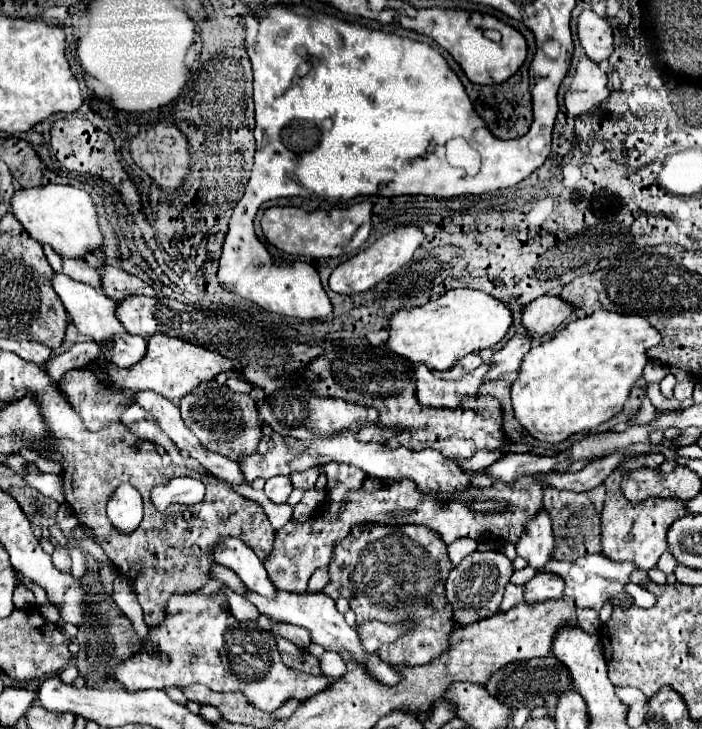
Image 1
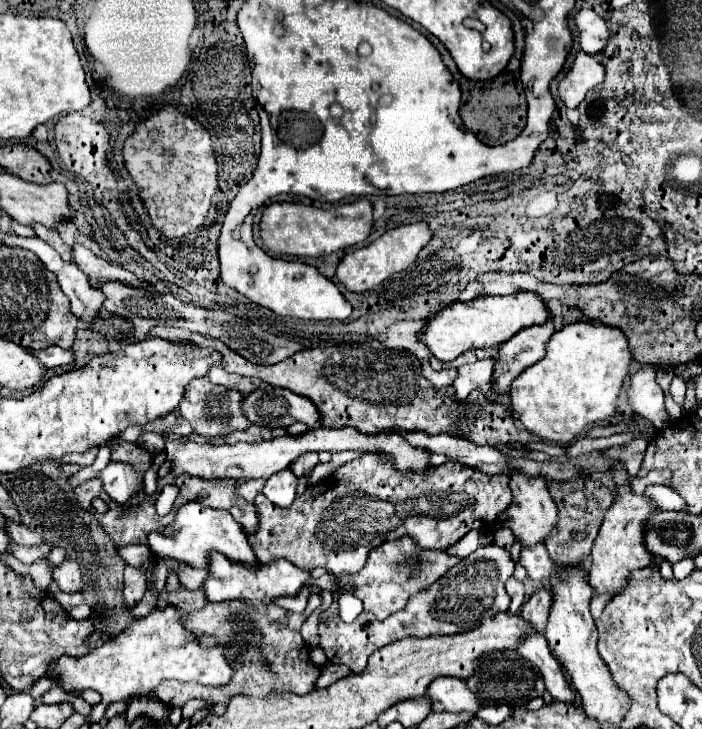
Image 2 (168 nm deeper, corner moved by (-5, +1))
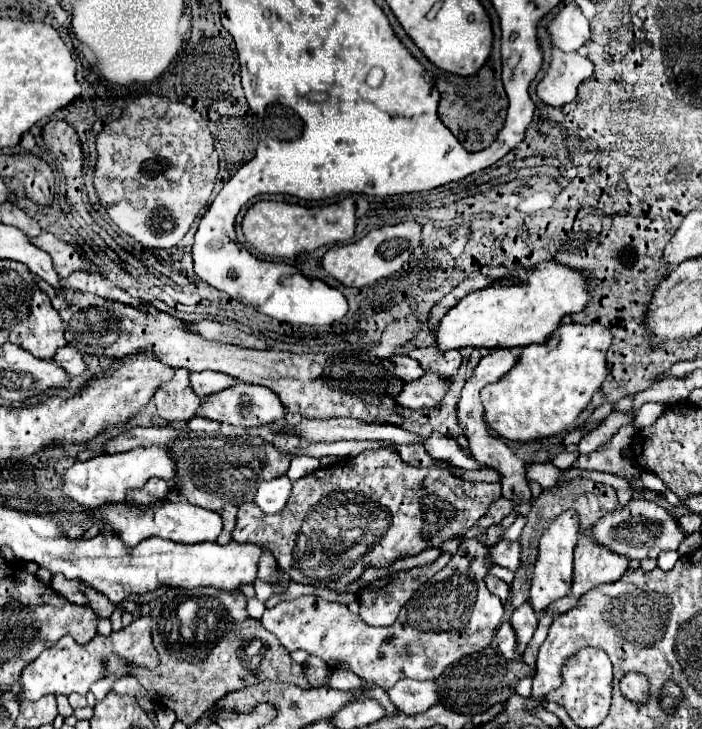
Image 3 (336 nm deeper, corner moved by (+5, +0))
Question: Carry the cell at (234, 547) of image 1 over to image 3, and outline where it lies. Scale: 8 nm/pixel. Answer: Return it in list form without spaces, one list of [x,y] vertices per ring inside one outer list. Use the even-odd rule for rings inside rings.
[[[186,500],[168,502],[160,506],[134,506],[134,504],[110,504],[98,508],[102,522],[110,526],[128,546],[136,546],[146,538],[158,536],[164,540],[198,544],[198,542],[216,542],[222,532],[222,518],[214,510],[206,510],[200,506],[192,506]]]

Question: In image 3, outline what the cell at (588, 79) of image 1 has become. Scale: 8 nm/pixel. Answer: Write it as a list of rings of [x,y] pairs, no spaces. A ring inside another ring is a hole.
[[[558,48],[552,50],[552,62],[546,76],[540,80],[536,92],[542,102],[554,108],[562,108],[564,104],[576,98],[578,86],[590,78],[594,72],[594,64],[580,56],[578,52],[562,52]]]

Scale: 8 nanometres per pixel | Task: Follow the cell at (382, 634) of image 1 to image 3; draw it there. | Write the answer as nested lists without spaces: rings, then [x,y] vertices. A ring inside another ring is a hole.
[[[464,540],[458,548],[458,552],[452,556],[446,568],[436,572],[426,584],[422,584],[414,596],[404,604],[400,610],[396,622],[388,628],[374,628],[368,626],[358,614],[352,614],[348,606],[338,602],[328,602],[320,596],[298,596],[294,600],[284,600],[274,608],[268,608],[262,614],[262,624],[268,632],[278,636],[280,644],[284,648],[292,650],[304,650],[310,656],[322,658],[330,668],[344,668],[354,672],[366,682],[374,682],[384,690],[390,690],[398,680],[414,678],[414,680],[434,680],[442,676],[442,672],[462,656],[470,652],[480,652],[486,648],[496,630],[502,622],[502,602],[490,590],[486,588],[484,576],[488,574],[488,568],[494,566],[490,560],[488,548],[482,546],[478,540]]]

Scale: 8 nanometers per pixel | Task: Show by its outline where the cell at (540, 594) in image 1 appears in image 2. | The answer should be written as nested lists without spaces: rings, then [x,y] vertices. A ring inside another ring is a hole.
[[[538,587],[532,597],[522,605],[522,613],[520,617],[524,621],[528,621],[538,633],[544,633],[546,629],[546,621],[548,621],[548,611],[552,605],[552,593],[548,587]]]

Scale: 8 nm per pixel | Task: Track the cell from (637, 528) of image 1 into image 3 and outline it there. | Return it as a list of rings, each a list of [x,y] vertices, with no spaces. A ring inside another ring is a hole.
[[[580,534],[574,550],[574,588],[570,596],[556,600],[550,606],[550,612],[568,612],[592,588],[616,582],[618,576],[628,570],[628,562],[626,556],[600,546],[592,534]]]

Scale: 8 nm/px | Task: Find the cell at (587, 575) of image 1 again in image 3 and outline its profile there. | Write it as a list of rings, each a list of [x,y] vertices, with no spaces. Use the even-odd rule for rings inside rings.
[[[502,540],[490,548],[490,556],[494,556],[494,564],[504,566],[512,572],[520,568],[520,544],[518,542]]]

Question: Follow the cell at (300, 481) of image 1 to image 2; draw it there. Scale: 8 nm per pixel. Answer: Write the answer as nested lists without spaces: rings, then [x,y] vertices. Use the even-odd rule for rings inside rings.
[[[304,453],[304,455],[296,457],[296,459],[290,463],[290,469],[300,477],[304,471],[314,469],[316,463],[318,463],[318,453]]]

